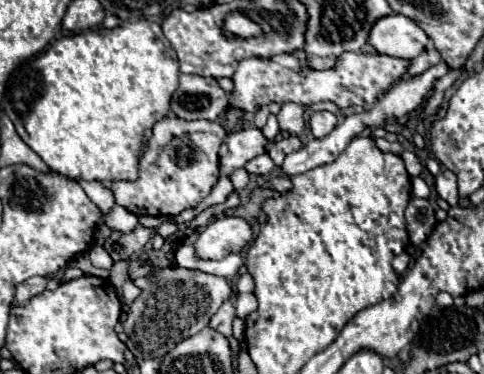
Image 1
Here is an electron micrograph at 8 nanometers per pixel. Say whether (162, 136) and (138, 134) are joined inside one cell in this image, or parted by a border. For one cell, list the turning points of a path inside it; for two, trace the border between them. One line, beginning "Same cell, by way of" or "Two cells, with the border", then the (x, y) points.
Two cells, with the border (106, 184), (109, 184), (111, 181), (134, 181), (137, 179), (139, 159), (146, 149), (146, 142), (152, 135), (152, 128), (157, 121), (171, 113)

